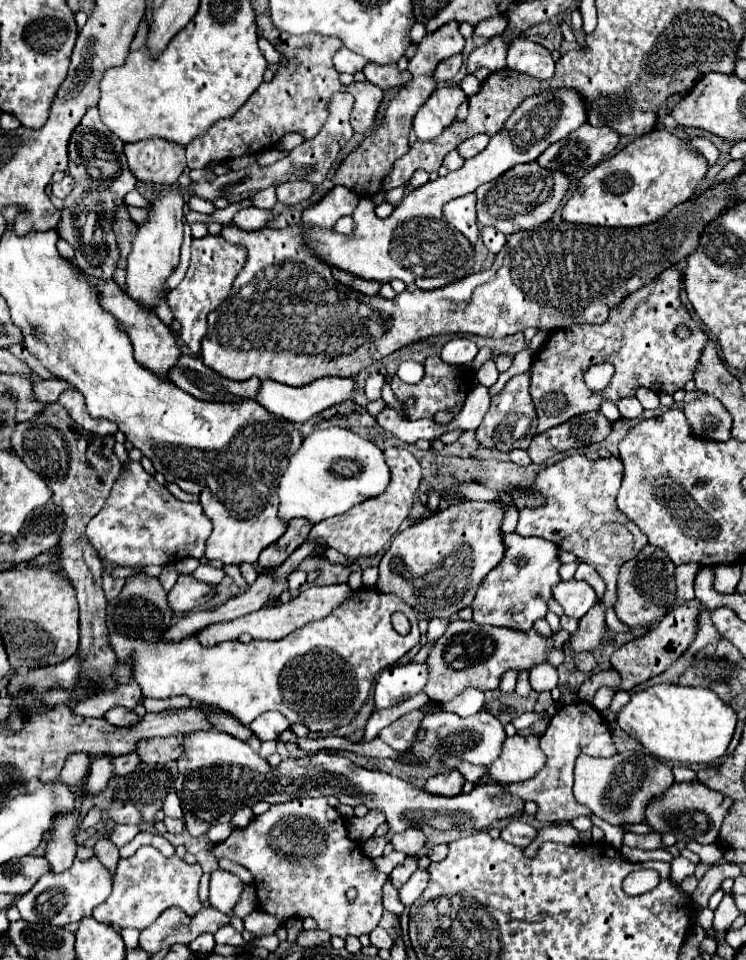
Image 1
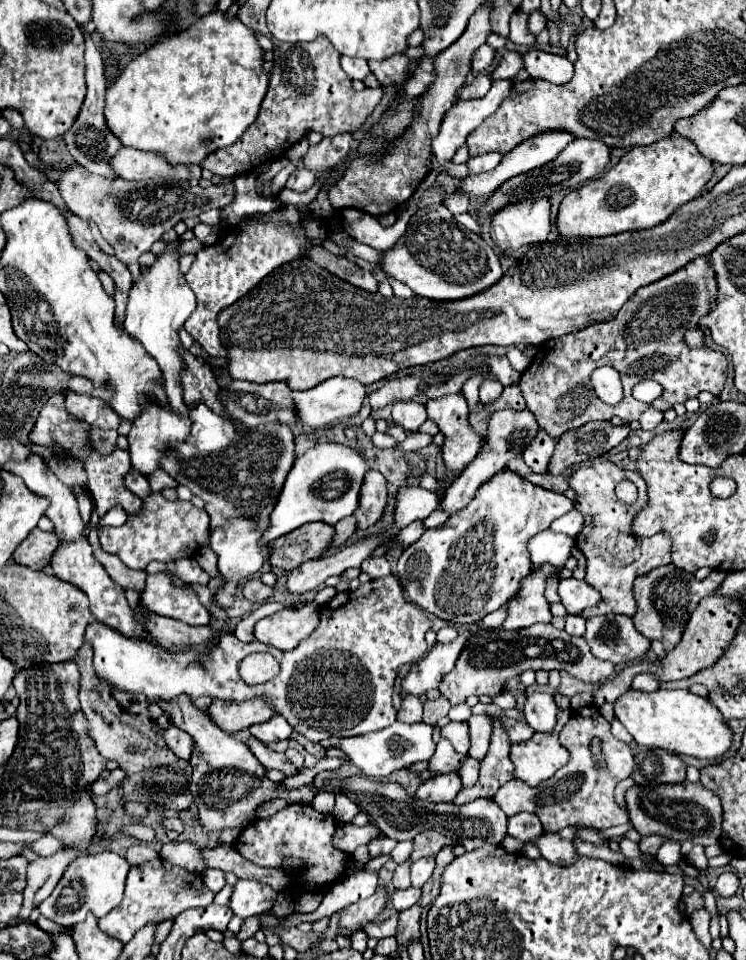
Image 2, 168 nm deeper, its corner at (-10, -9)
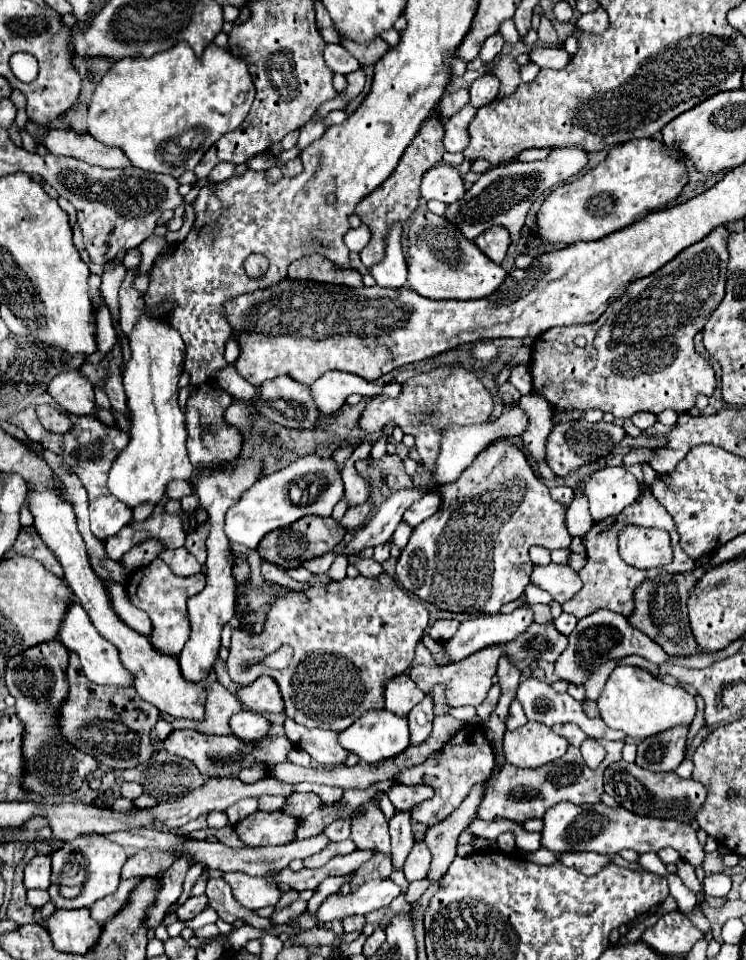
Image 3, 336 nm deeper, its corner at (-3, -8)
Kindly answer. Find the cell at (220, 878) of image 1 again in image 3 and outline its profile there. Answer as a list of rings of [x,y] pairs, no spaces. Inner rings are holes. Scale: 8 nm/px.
[[[224,873],[224,881],[232,887],[236,901],[252,911],[276,905],[280,899],[278,885],[270,883],[266,877],[250,877],[246,873]]]

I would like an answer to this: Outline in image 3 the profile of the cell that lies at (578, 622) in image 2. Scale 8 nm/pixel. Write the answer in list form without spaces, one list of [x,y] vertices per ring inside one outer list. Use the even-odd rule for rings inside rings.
[[[562,613],[562,615],[554,621],[554,627],[556,627],[562,635],[570,635],[570,633],[574,631],[576,623],[578,623],[578,619],[576,619],[574,615],[566,615],[566,613]]]

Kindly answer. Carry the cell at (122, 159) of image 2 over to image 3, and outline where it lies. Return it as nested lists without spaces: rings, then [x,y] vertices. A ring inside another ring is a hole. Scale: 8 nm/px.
[[[48,129],[44,133],[42,145],[50,153],[70,155],[74,159],[80,159],[88,165],[98,165],[102,169],[132,167],[128,157],[124,157],[122,149],[108,147],[96,141],[92,135],[76,135],[74,131],[68,131],[68,129]]]

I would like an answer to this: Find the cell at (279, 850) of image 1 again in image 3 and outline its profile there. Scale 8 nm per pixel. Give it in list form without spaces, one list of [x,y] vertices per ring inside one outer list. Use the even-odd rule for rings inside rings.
[[[284,809],[278,811],[256,811],[248,815],[240,823],[234,825],[238,837],[248,847],[264,847],[264,845],[286,845],[292,839],[296,841],[298,819]]]

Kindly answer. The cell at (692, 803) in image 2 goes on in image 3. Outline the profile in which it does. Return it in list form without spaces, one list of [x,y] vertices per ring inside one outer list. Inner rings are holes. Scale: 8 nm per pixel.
[[[618,761],[604,771],[604,791],[624,809],[642,817],[670,817],[696,825],[696,813],[706,801],[706,789],[694,779],[682,779],[676,773],[652,773],[636,763]]]

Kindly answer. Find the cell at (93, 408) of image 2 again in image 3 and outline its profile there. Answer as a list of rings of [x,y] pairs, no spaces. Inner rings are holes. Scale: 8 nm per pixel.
[[[66,371],[52,379],[48,385],[52,399],[72,415],[94,413],[94,387],[80,375],[80,371]]]

